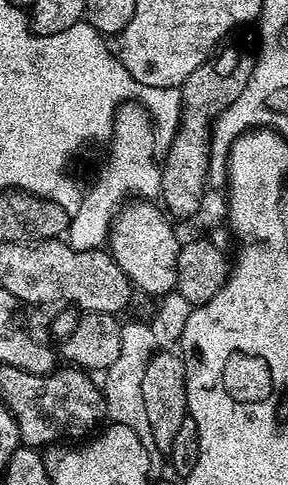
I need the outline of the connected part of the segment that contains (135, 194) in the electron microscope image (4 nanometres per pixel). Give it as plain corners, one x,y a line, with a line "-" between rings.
129,102
117,109
113,119
113,135
107,144
109,157
106,158
97,181
82,195
79,210
72,212
69,217
67,243
75,250
104,249
109,229
113,227
113,220
123,202
130,198
157,198
162,195
156,135
158,133
149,111
142,104

